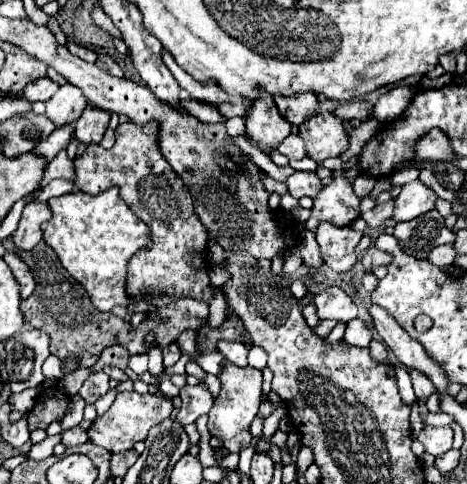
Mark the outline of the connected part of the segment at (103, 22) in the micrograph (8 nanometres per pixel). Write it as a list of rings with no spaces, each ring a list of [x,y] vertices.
[[[97,6],[95,10],[93,10],[93,20],[95,20],[95,24],[97,26],[101,26],[105,32],[111,32],[114,37],[121,38],[121,33],[117,28],[115,27],[115,24],[113,24],[111,18]]]

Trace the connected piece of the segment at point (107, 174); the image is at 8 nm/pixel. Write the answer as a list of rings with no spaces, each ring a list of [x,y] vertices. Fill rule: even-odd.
[[[119,124],[115,136],[117,142],[111,150],[104,149],[100,144],[90,144],[87,152],[75,160],[75,186],[87,194],[99,194],[111,186],[119,186],[121,198],[151,230],[151,246],[139,250],[129,260],[129,300],[147,302],[151,306],[145,314],[147,318],[155,308],[163,308],[179,298],[189,296],[211,302],[213,292],[207,268],[207,232],[193,210],[189,188],[175,174],[175,170],[171,170],[169,162],[163,160],[157,144],[157,124]]]

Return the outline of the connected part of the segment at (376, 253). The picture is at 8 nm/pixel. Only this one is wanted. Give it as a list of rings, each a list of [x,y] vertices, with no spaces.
[[[369,246],[369,250],[363,254],[361,264],[365,270],[373,270],[377,266],[389,266],[391,264],[391,254],[383,254],[383,250]]]

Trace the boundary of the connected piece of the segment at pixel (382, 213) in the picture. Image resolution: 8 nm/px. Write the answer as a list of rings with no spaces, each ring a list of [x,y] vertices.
[[[389,200],[389,202],[383,204],[383,206],[377,204],[373,210],[361,214],[361,218],[367,222],[369,228],[377,228],[377,226],[385,224],[385,222],[391,218],[391,210],[393,210],[393,200]]]

